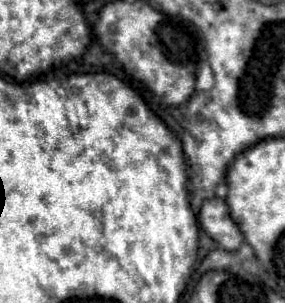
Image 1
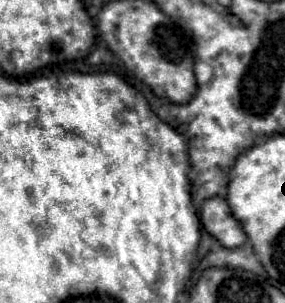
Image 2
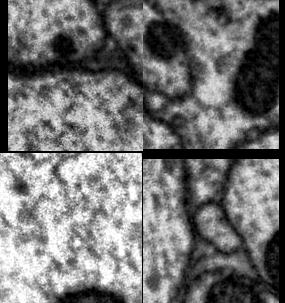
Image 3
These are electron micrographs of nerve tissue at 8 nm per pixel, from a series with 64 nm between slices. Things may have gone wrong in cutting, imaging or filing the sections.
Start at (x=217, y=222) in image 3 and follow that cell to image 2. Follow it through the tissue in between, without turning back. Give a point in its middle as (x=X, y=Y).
(x=217, y=217)

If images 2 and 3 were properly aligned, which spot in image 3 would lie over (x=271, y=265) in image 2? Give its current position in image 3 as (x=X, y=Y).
(x=264, y=272)

